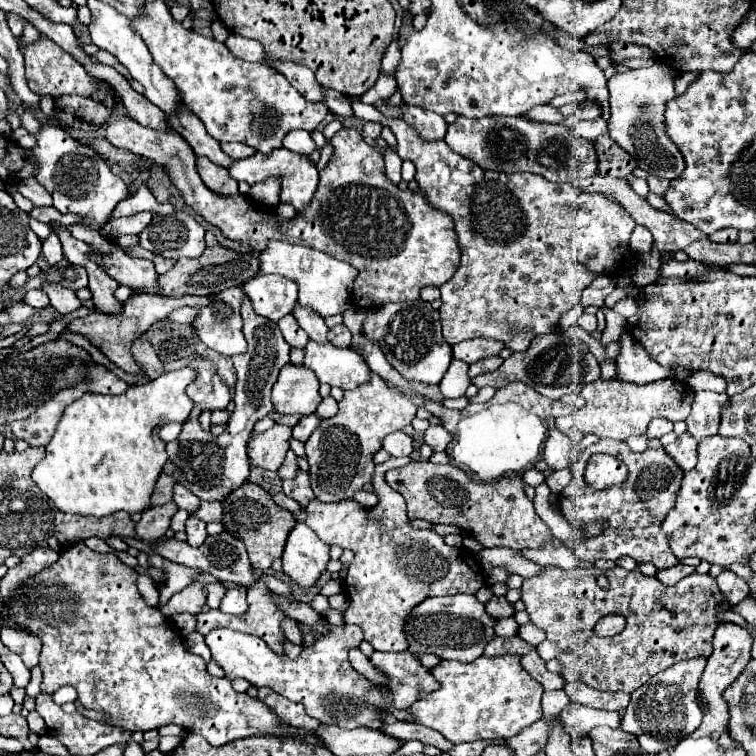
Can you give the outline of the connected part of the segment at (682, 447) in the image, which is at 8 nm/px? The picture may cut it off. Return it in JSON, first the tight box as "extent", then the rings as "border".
{"extent":[665,434,697,472],"border":[[[681,434],[677,436],[677,440],[673,444],[669,444],[665,450],[669,452],[669,456],[685,470],[689,472],[695,464],[697,464],[697,440],[691,434]]]}

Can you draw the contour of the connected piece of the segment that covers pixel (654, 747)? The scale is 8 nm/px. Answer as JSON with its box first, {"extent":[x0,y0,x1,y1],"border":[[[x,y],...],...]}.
{"extent":[621,658,705,754],"border":[[[693,658],[675,664],[665,672],[659,672],[659,676],[653,676],[649,684],[643,684],[641,688],[637,688],[637,692],[631,694],[631,702],[625,710],[621,728],[625,732],[633,732],[641,748],[649,754],[673,748],[681,738],[695,732],[697,724],[701,724],[703,712],[697,706],[695,694],[703,670],[705,670],[705,658]]]}

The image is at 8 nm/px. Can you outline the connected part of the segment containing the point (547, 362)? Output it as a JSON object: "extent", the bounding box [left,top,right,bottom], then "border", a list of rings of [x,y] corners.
{"extent":[473,334,599,400],"border":[[[543,334],[535,336],[529,350],[515,352],[511,358],[507,358],[497,370],[475,376],[473,384],[477,388],[493,386],[493,388],[505,388],[511,382],[523,382],[527,386],[533,386],[537,392],[541,392],[547,398],[559,400],[565,394],[579,394],[581,388],[593,380],[599,378],[599,364],[595,356],[589,352],[587,344],[581,340],[569,340],[563,334]]]}

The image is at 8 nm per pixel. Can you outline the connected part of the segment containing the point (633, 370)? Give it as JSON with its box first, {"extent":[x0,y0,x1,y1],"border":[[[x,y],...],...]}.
{"extent":[617,332,673,384],"border":[[[629,332],[621,334],[619,344],[623,348],[621,354],[617,356],[619,380],[645,384],[645,382],[655,382],[659,378],[673,378],[673,374],[667,368],[663,368],[661,364],[657,364],[657,360],[645,354],[643,346],[637,340],[633,340]]]}

